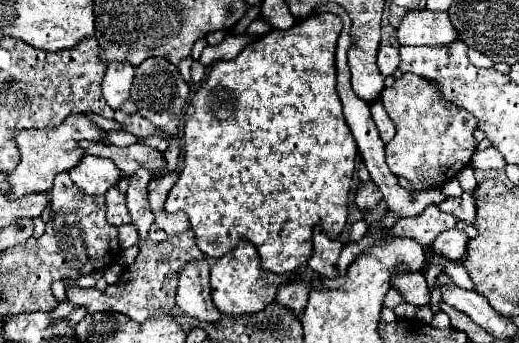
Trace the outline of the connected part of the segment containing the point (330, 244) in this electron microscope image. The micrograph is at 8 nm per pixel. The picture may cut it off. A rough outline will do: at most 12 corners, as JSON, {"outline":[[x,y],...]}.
{"outline":[[314,229],[308,267],[322,277],[338,277],[342,243]]}

